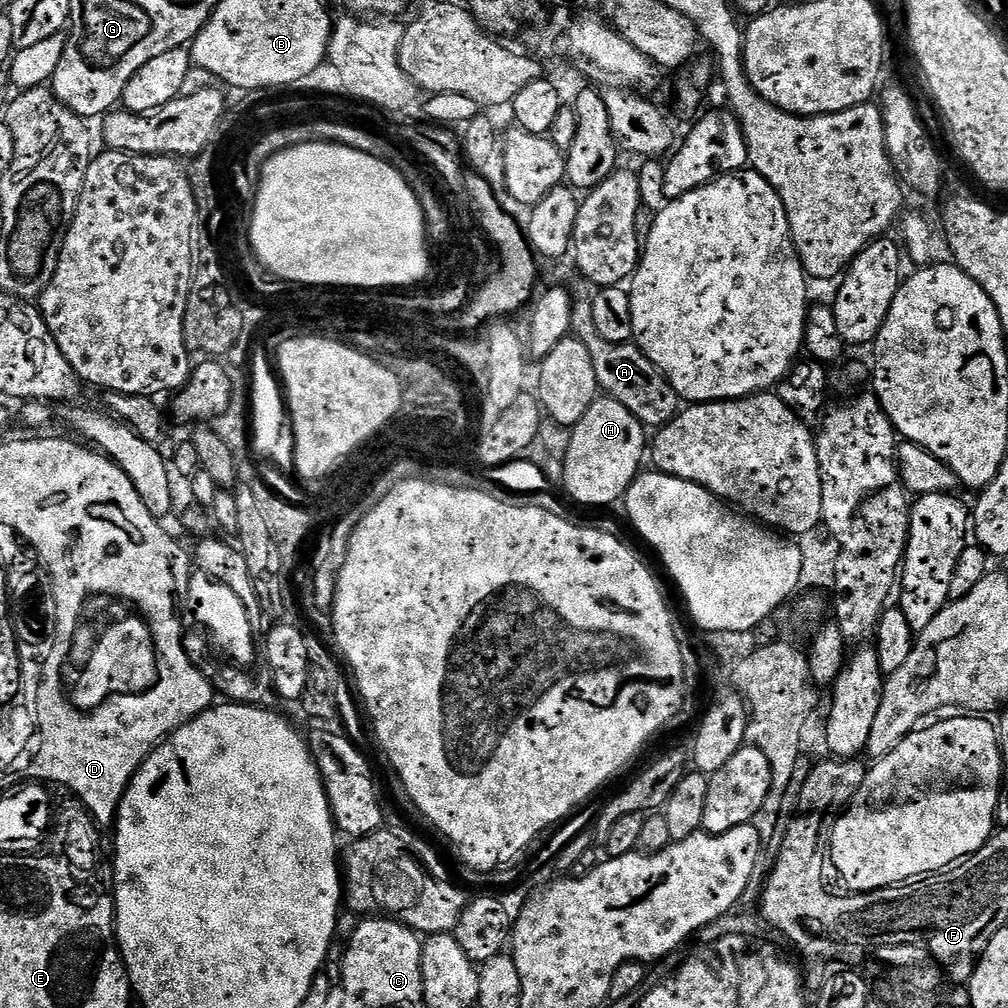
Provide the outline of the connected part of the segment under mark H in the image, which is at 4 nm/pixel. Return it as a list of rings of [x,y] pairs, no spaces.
[[[597,398],[586,414],[571,429],[569,452],[563,461],[563,490],[569,492],[580,504],[600,508],[623,497],[646,460],[646,429],[622,402]]]

